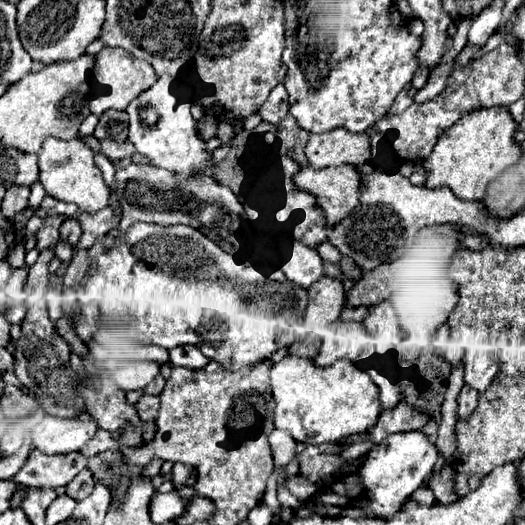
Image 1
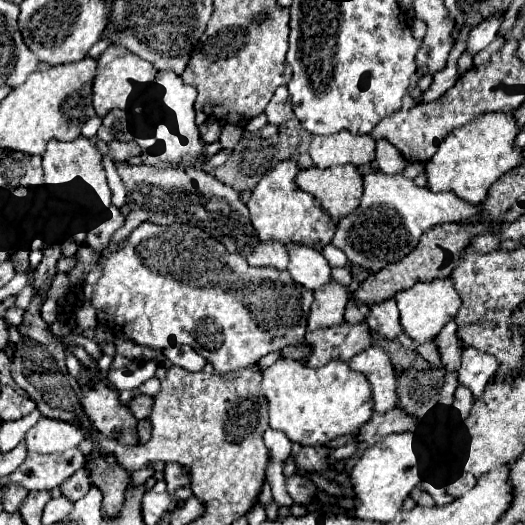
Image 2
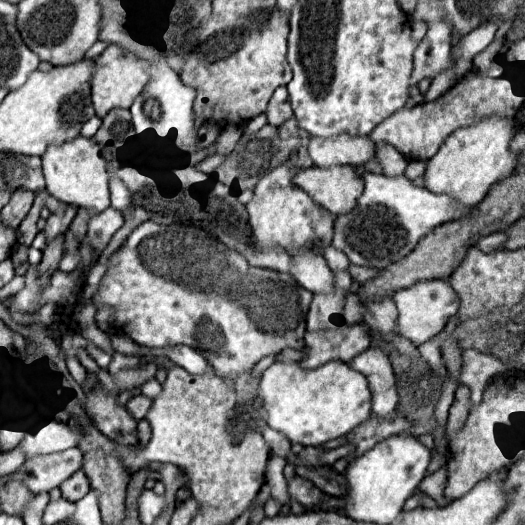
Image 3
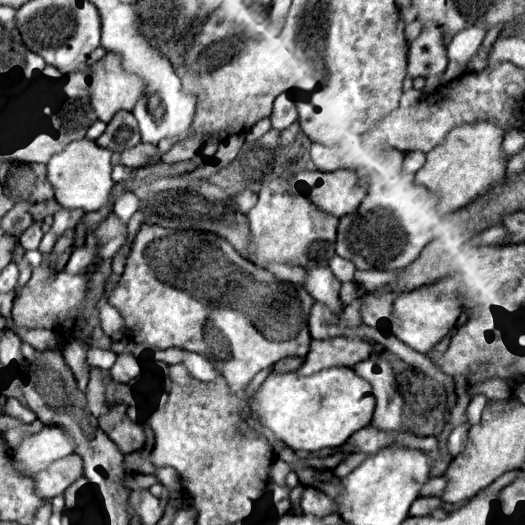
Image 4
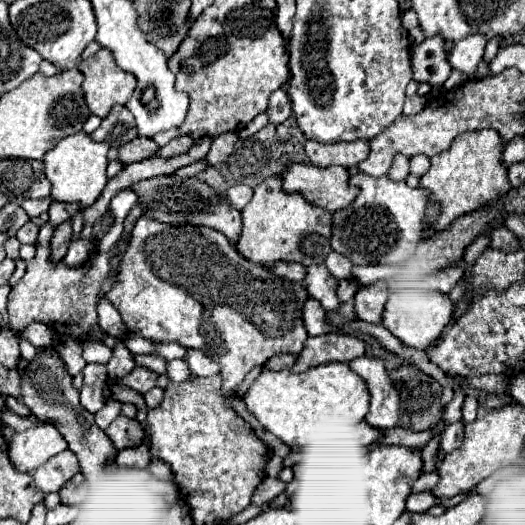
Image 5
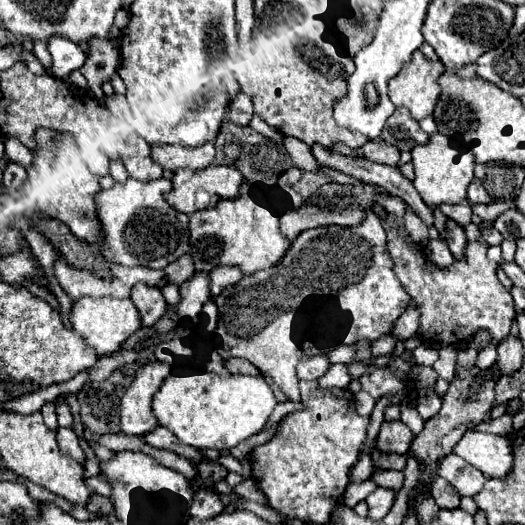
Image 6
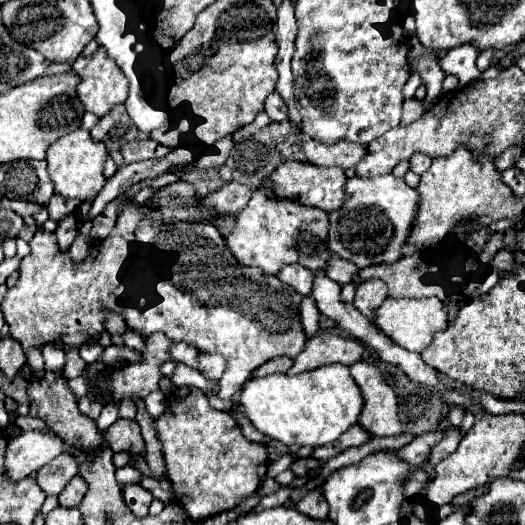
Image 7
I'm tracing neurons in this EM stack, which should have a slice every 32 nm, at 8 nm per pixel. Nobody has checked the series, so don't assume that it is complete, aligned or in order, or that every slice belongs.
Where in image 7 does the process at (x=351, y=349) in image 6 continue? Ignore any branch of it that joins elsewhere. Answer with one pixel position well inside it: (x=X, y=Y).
(x=180, y=352)

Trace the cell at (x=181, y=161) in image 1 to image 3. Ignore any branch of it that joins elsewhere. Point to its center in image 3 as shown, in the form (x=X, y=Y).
(x=163, y=115)

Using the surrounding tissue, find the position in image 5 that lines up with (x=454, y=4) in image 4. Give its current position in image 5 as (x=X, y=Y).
(x=458, y=9)

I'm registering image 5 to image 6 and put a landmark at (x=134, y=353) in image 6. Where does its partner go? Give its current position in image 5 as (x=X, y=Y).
(x=385, y=350)

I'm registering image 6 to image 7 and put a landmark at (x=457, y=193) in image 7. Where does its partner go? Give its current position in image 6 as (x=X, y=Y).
(x=60, y=193)

